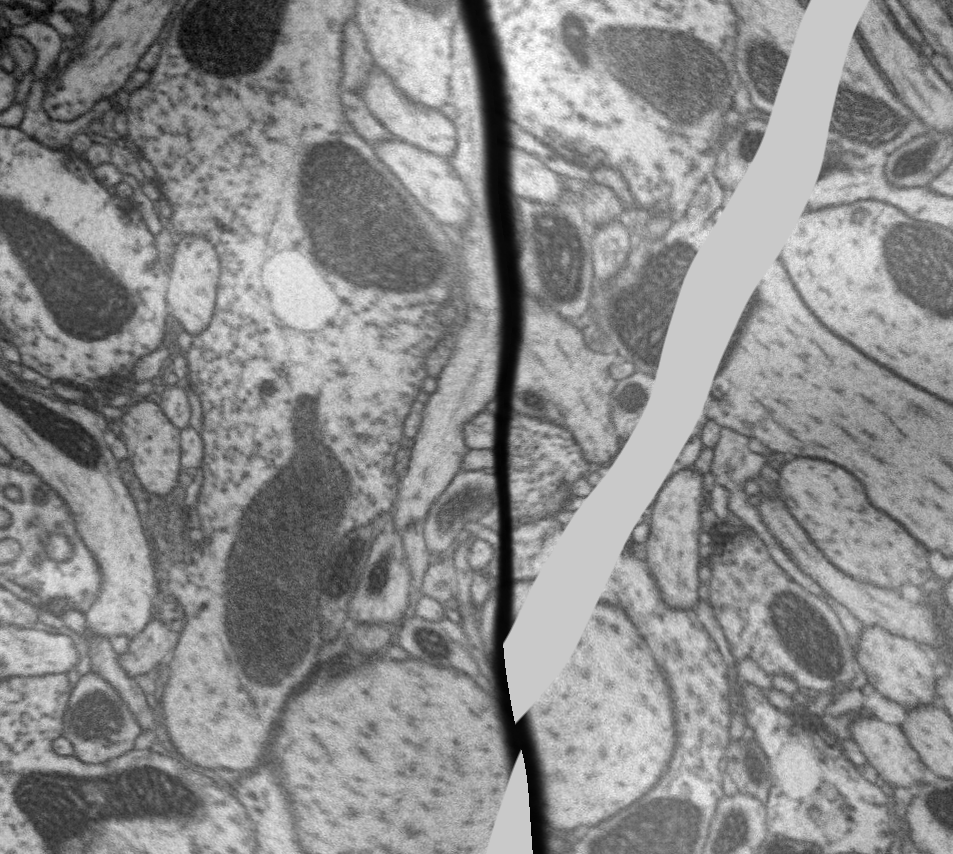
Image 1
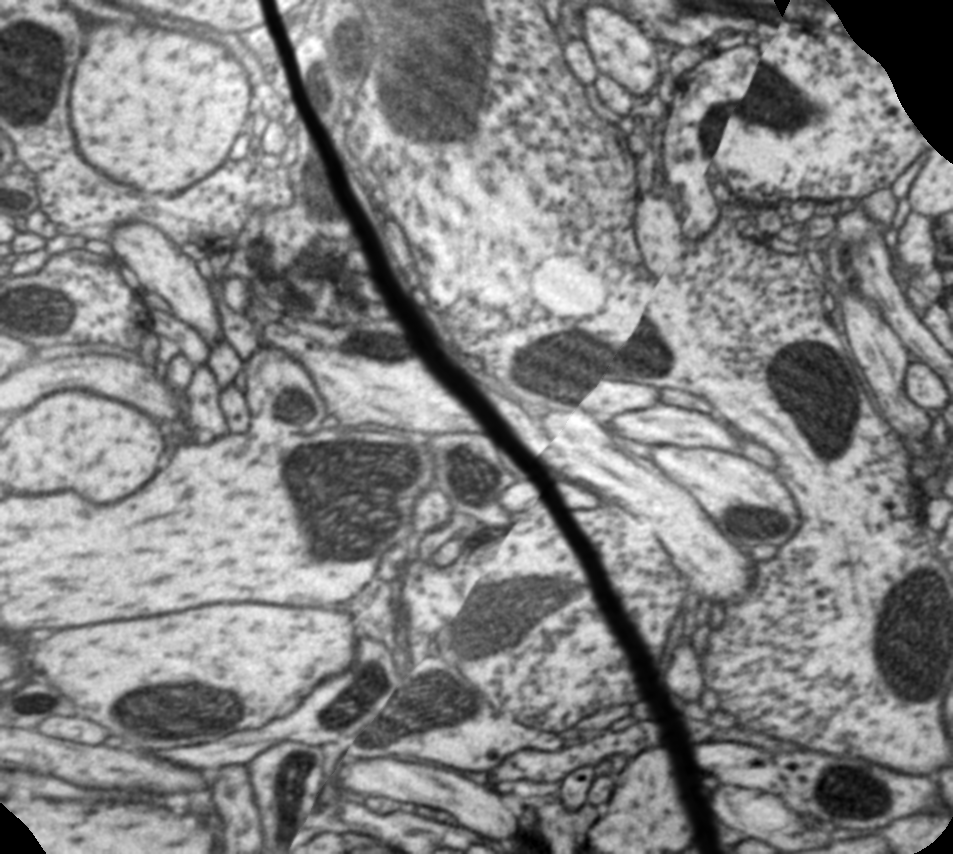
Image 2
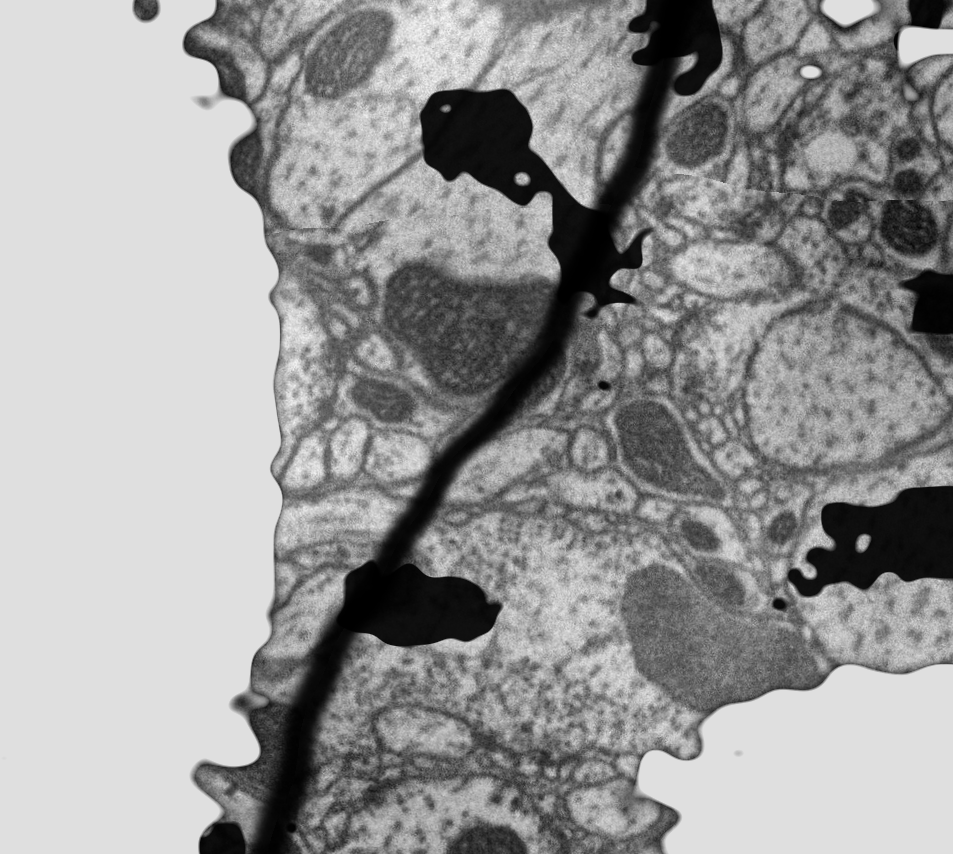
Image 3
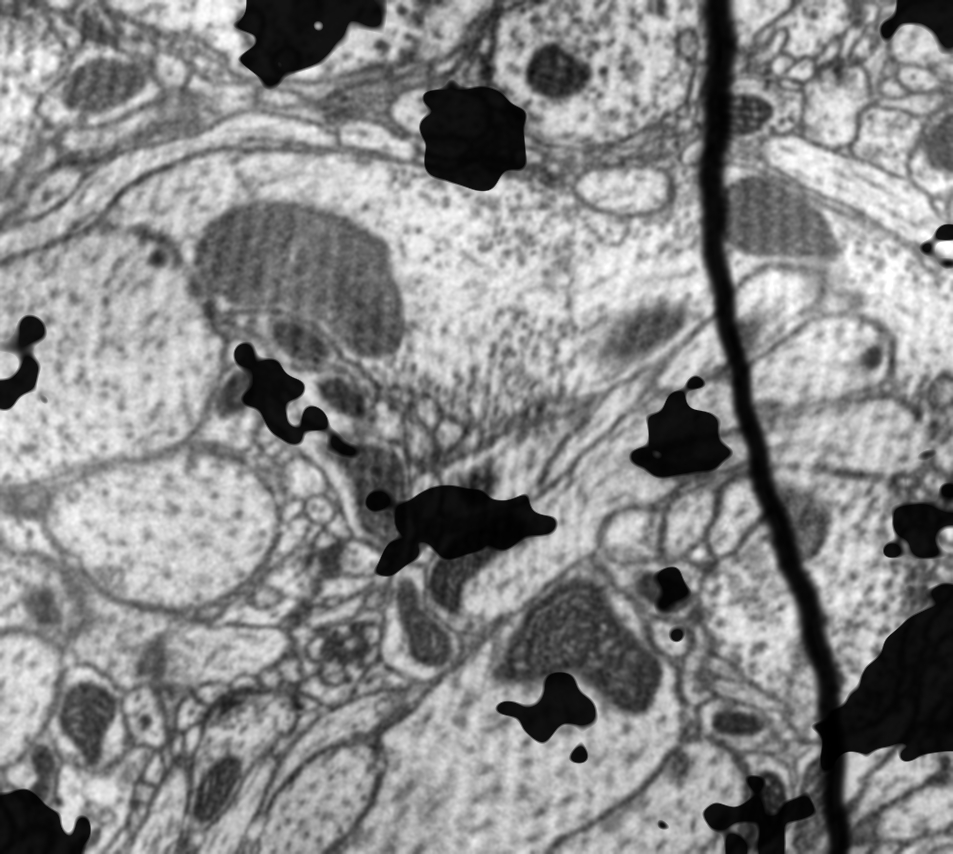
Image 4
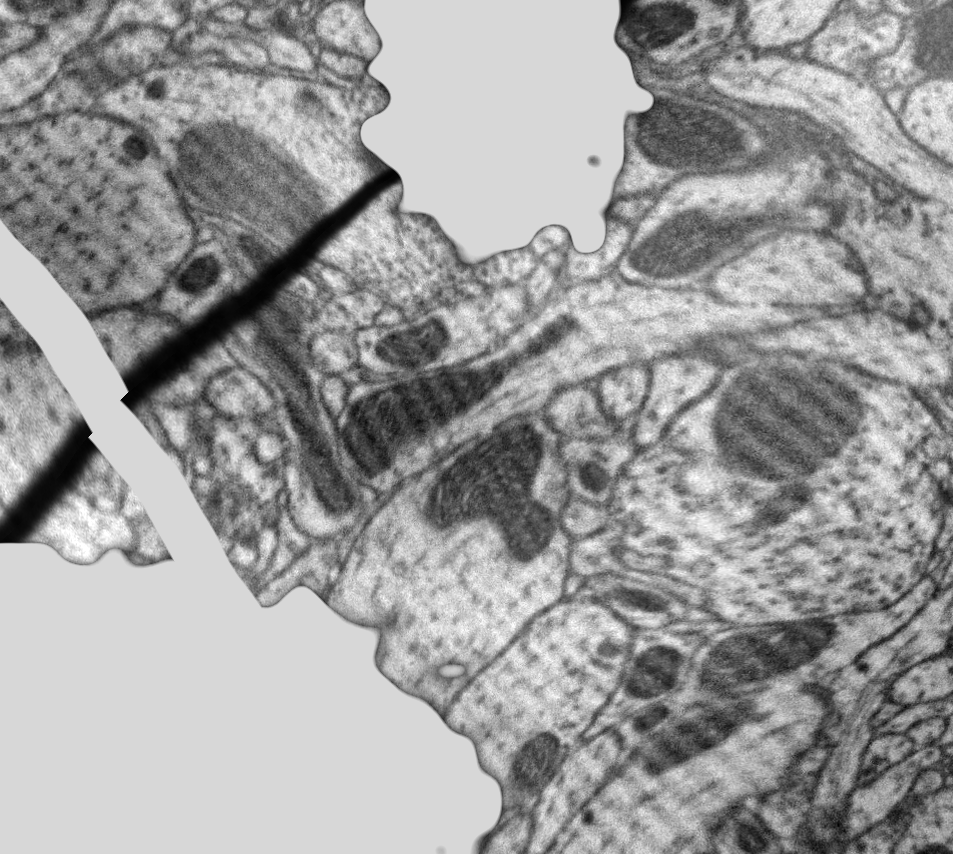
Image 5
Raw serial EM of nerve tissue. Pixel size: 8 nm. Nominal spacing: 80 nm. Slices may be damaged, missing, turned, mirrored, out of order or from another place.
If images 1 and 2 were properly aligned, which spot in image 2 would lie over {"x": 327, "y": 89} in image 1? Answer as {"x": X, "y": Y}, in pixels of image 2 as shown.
{"x": 716, "y": 401}

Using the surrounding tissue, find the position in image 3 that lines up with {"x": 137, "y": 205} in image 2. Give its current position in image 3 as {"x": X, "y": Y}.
{"x": 764, "y": 296}

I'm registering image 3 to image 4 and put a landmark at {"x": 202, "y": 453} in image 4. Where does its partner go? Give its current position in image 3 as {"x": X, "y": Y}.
{"x": 809, "y": 477}

